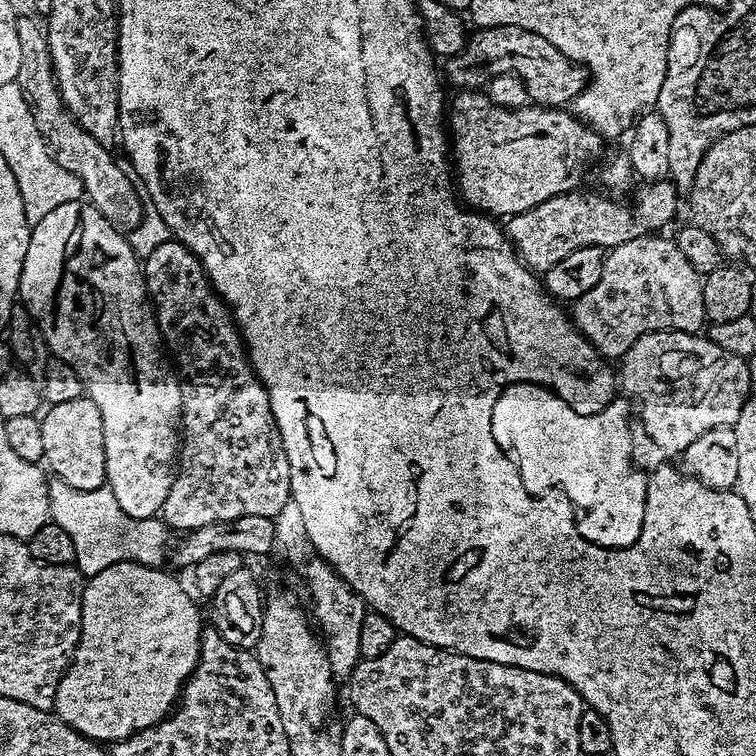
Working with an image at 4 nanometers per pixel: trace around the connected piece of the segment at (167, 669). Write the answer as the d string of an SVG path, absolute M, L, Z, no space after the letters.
M125 562L91 577L84 585L80 611L80 641L72 663L58 682L55 715L97 742L115 742L157 724L173 711L200 657L200 612L188 592L156 566Z

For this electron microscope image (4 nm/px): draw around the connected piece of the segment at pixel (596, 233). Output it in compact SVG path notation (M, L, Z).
M669 179L647 181L636 194L632 204L607 200L598 194L582 194L573 190L563 192L520 215L507 219L504 229L517 256L537 274L548 272L554 262L562 261L574 250L603 248L611 250L622 242L651 235L670 223L678 210L679 189Z

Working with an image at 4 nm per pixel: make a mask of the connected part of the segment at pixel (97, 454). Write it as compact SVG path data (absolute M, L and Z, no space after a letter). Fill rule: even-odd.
M87 395L79 396L74 402L58 402L51 405L43 413L40 425L42 426L43 463L50 469L51 475L60 479L76 490L94 490L105 487L106 484L106 446L104 445L104 427L102 414L98 406L89 400Z

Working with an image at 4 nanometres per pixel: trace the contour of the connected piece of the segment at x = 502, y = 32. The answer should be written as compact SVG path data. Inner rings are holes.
M498 26L497 28L482 28L473 31L473 36L469 38L468 45L461 47L456 55L447 61L448 76L457 84L460 90L476 90L485 83L486 78L515 72L522 78L522 82L528 91L529 101L536 106L545 106L547 108L564 108L575 101L578 94L582 94L588 86L590 79L588 69L583 64L566 58L558 46L550 46L546 38L542 38L533 32L522 30L518 26Z

